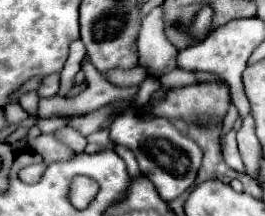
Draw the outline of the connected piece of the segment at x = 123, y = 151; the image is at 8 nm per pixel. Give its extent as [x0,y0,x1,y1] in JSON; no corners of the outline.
[114,145,141,177]

